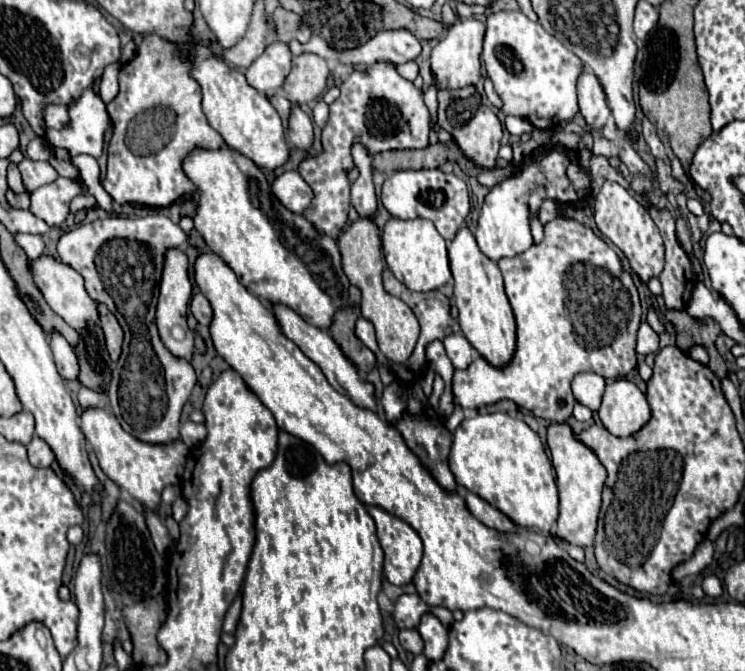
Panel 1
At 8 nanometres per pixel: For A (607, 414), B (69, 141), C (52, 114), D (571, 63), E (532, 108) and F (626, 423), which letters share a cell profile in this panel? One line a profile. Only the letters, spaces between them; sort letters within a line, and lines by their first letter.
A F
B
C
D E

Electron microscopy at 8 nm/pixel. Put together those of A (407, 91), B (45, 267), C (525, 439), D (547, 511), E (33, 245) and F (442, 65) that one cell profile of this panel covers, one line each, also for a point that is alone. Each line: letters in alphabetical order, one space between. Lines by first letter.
A
B
C D
E
F

